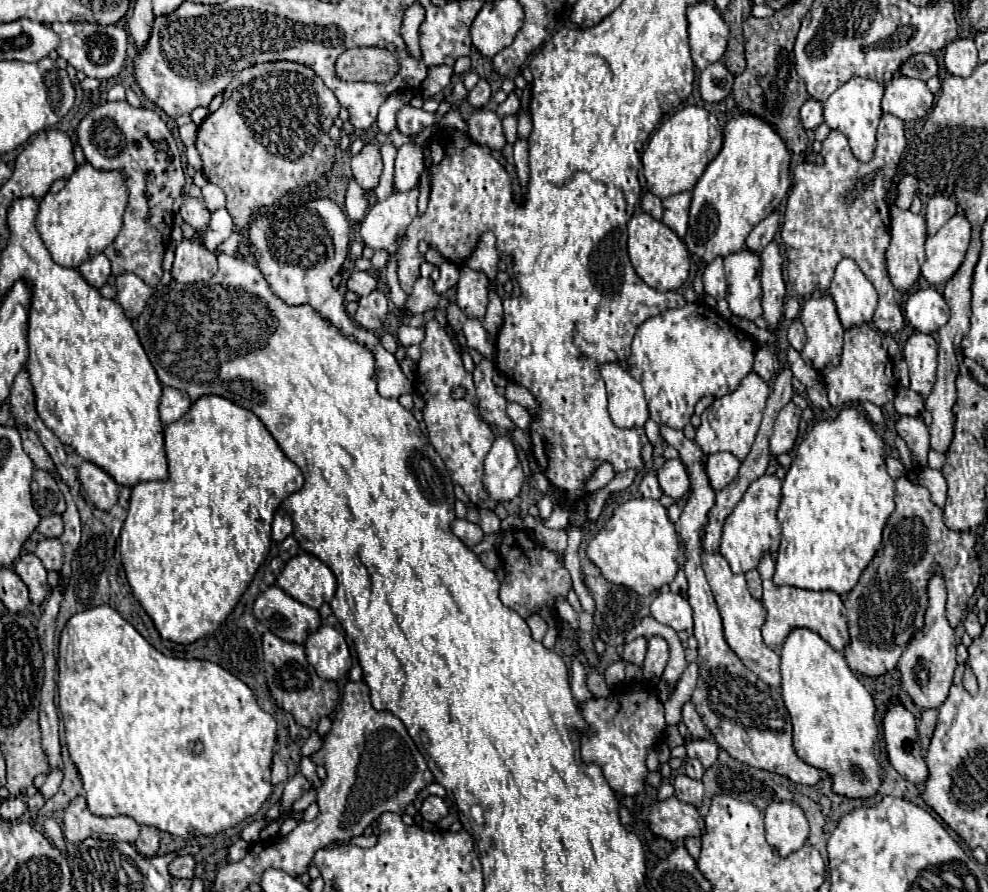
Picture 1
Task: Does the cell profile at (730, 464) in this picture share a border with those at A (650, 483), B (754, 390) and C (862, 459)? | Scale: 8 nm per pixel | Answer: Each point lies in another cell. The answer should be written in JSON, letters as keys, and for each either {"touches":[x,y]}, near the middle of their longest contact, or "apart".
{"A":"apart","B":{"touches":[726,451]},"C":"apart"}

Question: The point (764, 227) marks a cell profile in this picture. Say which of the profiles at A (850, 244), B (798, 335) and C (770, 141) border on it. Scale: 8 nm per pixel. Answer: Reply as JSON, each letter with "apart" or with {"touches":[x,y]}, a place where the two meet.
{"A":{"touches":[780,221]},"B":"apart","C":{"touches":[756,225]}}

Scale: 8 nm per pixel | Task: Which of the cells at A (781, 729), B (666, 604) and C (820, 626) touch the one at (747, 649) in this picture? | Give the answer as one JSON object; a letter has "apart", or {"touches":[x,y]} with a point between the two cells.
{"A":{"touches":[723,629]},"B":"apart","C":{"touches":[761,629]}}

